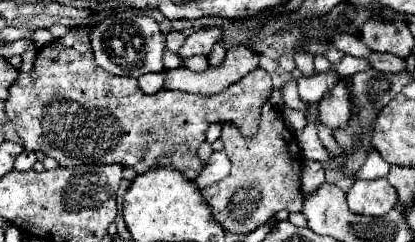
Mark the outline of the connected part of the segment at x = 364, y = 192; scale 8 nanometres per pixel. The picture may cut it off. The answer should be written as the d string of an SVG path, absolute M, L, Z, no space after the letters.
M387 178L377 180L355 180L347 194L347 206L355 214L365 216L383 216L397 206L395 188Z

